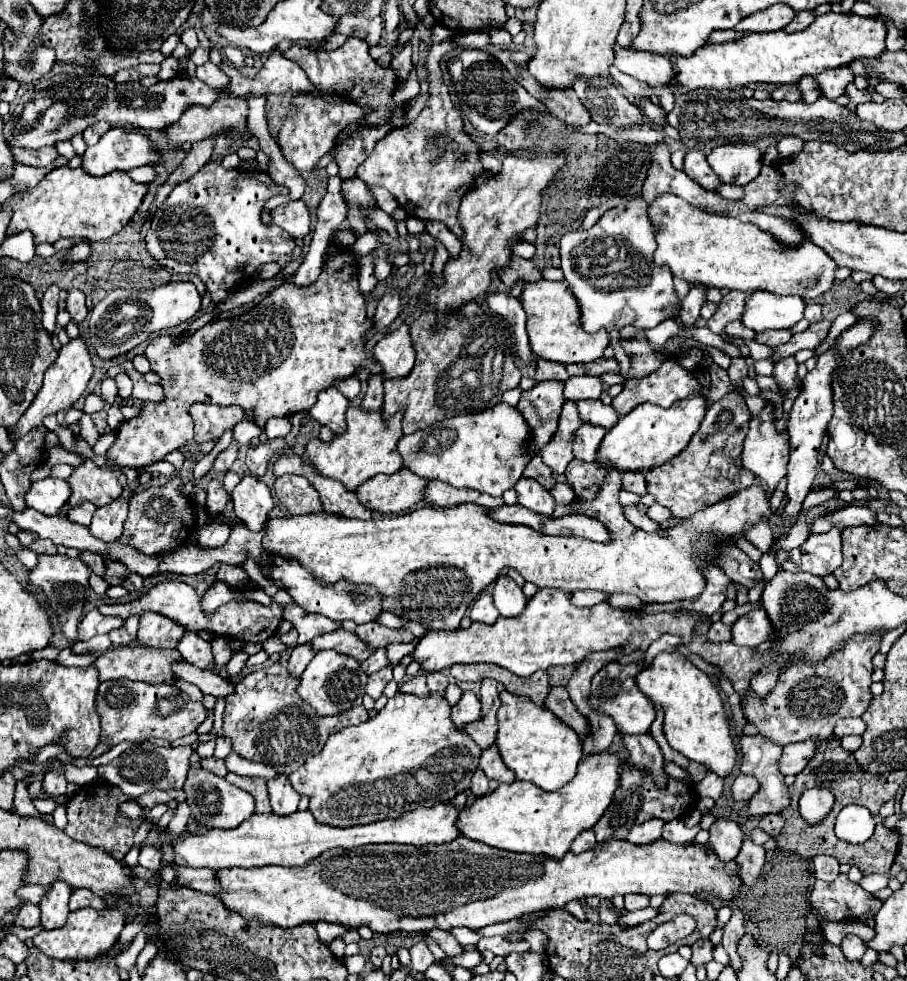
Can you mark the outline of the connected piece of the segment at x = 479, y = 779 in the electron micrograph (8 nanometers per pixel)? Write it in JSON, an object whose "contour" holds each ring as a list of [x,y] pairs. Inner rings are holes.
{"contour":[[[478,768],[478,770],[476,770],[476,774],[472,776],[470,790],[472,790],[472,794],[474,794],[476,798],[480,798],[480,796],[484,796],[484,794],[494,792],[494,790],[496,790],[496,786],[498,786],[498,782],[494,782],[494,780],[486,778],[486,774],[482,774],[482,770]]]}

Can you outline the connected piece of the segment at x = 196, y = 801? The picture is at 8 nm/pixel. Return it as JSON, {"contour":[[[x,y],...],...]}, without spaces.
{"contour":[[[204,768],[188,774],[186,784],[184,784],[184,792],[186,792],[186,800],[192,808],[192,816],[200,824],[204,824],[206,828],[226,828],[226,830],[230,830],[230,828],[238,828],[244,820],[254,816],[254,798],[252,798],[250,792],[232,786],[224,778],[212,776]]]}

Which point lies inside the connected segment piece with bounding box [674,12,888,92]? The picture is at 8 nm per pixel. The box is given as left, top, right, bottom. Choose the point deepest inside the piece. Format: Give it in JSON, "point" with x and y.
{"point":[832,40]}

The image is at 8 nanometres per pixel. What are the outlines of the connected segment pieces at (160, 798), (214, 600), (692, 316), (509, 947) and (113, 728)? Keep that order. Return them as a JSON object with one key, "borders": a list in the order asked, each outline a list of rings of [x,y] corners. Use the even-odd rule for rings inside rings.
{"borders":[[[[150,790],[146,794],[142,794],[140,798],[136,798],[136,802],[140,802],[142,806],[146,806],[148,810],[160,802],[170,802],[170,800],[180,800],[182,798],[182,790]]],[[[214,580],[210,584],[210,588],[202,596],[202,610],[206,614],[212,614],[224,602],[246,602],[248,600],[246,592],[248,590],[256,590],[256,588],[260,588],[260,584],[254,582],[254,580],[248,580],[246,582],[246,588],[234,588],[228,582]]],[[[692,284],[690,286],[688,294],[682,300],[682,308],[680,308],[680,320],[684,324],[692,324],[698,320],[702,306],[708,302],[706,292],[708,292],[708,288],[704,284]]],[[[492,936],[492,938],[482,938],[478,944],[476,944],[478,952],[484,952],[484,950],[490,950],[494,954],[500,954],[500,956],[508,956],[510,952],[526,952],[530,946],[526,940],[522,942],[508,942],[506,938],[502,936]]],[[[102,682],[96,694],[96,712],[100,716],[100,742],[116,746],[120,742],[146,742],[150,738],[164,738],[174,742],[196,730],[206,720],[202,702],[192,702],[186,692],[176,686],[150,686],[146,682]]]]}

